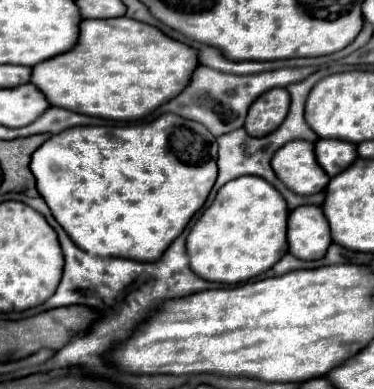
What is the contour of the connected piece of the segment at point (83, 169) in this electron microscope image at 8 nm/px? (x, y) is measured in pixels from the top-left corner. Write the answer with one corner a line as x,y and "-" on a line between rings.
162,114
148,124
136,124
136,126
76,126
72,130
64,130
64,134
56,134
56,136
48,138
32,154
30,170
36,176
38,192
46,200
48,208
52,210
52,216
68,232
68,236
76,242
76,246
80,246
84,252
88,252
92,256
116,256
116,258
132,258
132,260
140,260
140,262
142,260
154,262
156,258
160,258
164,254
164,250
174,242
174,238
180,236
180,232
184,230
188,220
194,216
194,212
200,210
202,204
206,202
206,198
216,182
216,176
218,176
216,150
218,150
216,138
210,134
208,128
200,126
198,122
184,120
176,114

